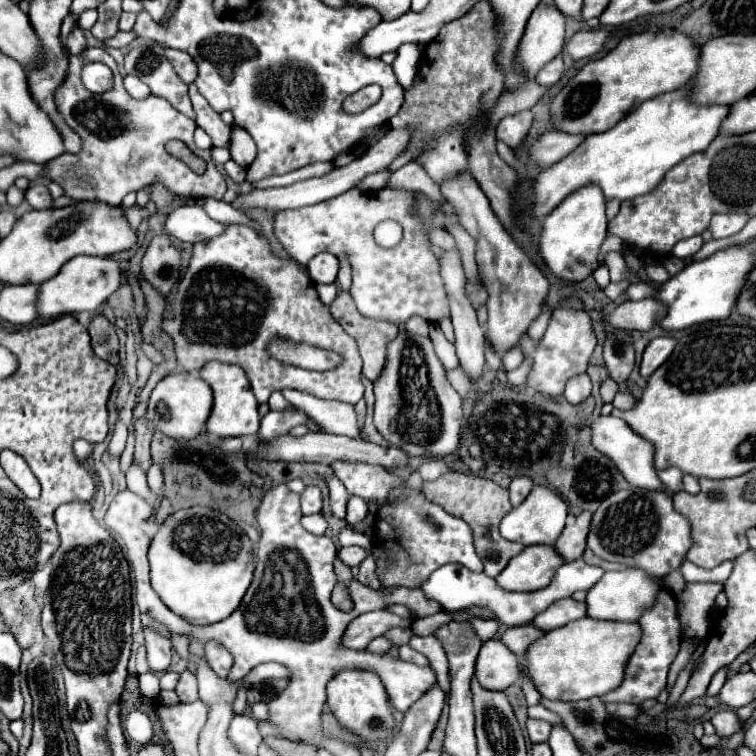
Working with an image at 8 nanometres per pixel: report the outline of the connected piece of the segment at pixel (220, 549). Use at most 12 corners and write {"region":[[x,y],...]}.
{"region":[[171,514],[147,556],[153,590],[193,626],[225,620],[255,570],[241,526]]}

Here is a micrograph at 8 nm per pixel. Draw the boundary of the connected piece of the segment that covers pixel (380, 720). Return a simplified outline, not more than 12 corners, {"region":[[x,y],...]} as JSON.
{"region":[[373,670],[327,682],[339,724],[363,740],[393,736],[387,692]]}

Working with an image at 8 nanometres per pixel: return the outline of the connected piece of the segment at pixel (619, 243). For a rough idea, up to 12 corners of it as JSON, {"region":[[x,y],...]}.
{"region":[[607,236],[600,248],[599,265],[610,251],[623,251],[624,242],[619,237]]}

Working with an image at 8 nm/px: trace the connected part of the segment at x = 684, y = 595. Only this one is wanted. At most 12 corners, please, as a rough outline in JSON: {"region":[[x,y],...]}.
{"region":[[717,582],[685,584],[679,598],[683,638],[703,638]]}

